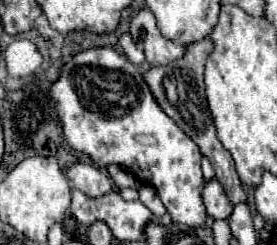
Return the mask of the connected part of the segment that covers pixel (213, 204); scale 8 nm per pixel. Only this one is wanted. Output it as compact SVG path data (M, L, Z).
M212 180L208 184L204 184L204 192L202 192L202 200L206 206L206 212L212 218L230 218L232 214L232 204L228 202L222 186L218 180Z

